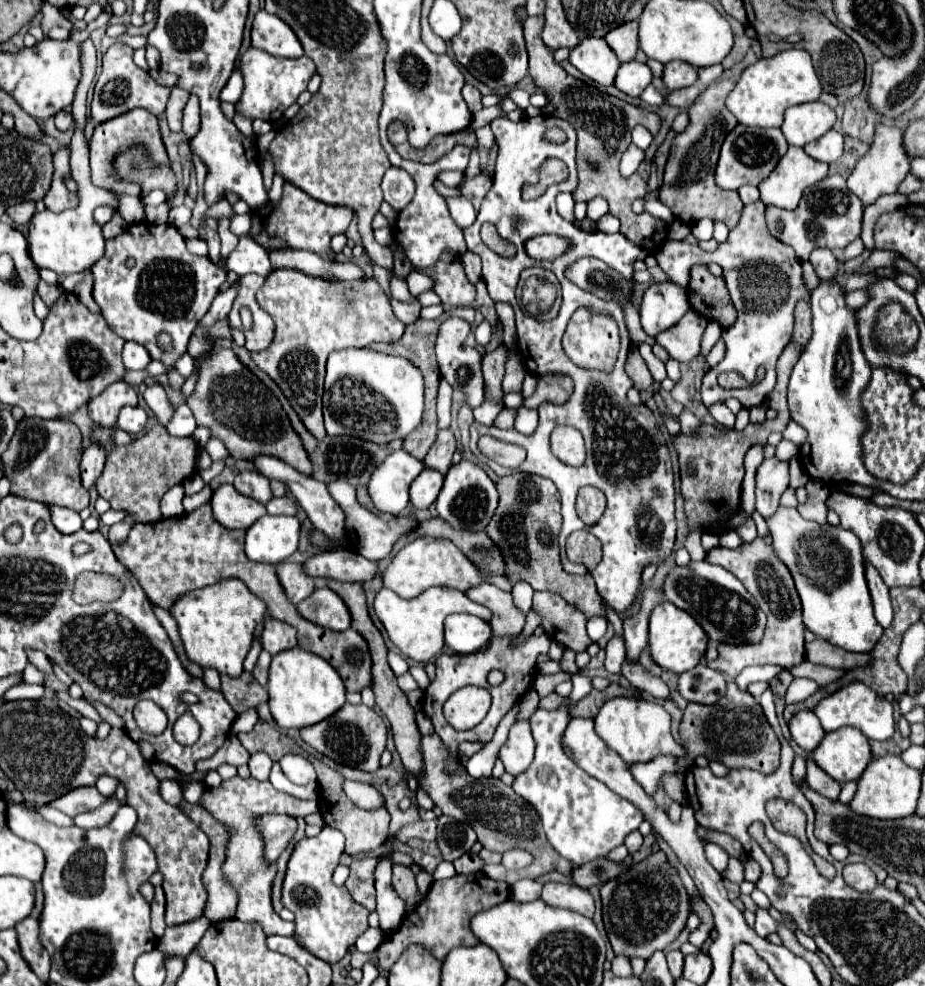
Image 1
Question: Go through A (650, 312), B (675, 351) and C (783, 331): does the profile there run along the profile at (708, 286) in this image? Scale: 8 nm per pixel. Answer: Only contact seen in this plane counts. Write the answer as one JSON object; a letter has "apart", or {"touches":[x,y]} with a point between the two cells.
{"A":{"touches":[687,297]},"B":{"touches":[699,312]},"C":{"touches":[732,302]}}

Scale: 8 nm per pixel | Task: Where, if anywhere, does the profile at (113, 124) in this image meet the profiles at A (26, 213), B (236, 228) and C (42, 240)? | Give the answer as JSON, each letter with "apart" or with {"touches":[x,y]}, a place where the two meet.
{"A":"apart","B":"apart","C":{"touches":[90,179]}}

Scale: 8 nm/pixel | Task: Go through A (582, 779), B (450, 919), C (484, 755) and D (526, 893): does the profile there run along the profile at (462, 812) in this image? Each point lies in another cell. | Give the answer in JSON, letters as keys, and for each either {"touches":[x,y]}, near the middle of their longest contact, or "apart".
{"A":{"touches":[541,826]},"B":{"touches":[498,880]},"C":{"touches":[473,776]},"D":{"touches":[523,878]}}

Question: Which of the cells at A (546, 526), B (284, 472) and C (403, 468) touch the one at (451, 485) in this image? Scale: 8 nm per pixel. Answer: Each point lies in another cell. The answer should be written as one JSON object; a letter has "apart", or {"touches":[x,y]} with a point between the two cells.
{"A":{"touches":[496,507]},"B":"apart","C":"apart"}

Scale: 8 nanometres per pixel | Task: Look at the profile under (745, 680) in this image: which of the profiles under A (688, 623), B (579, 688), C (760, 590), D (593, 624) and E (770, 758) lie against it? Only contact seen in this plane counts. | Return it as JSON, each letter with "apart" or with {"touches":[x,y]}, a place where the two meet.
{"A":"apart","B":"apart","C":{"touches":[758,665]},"D":"apart","E":{"touches":[738,687]}}

